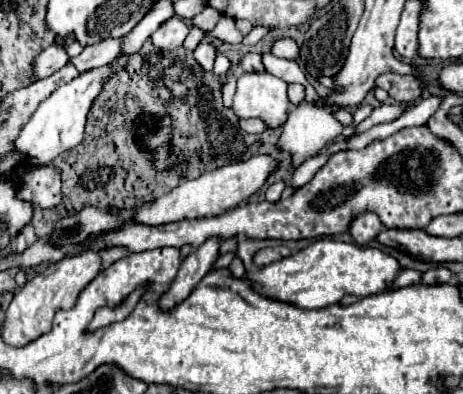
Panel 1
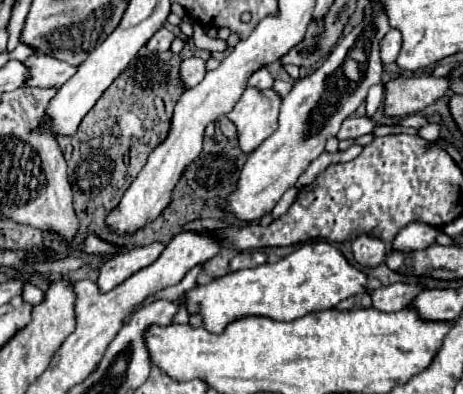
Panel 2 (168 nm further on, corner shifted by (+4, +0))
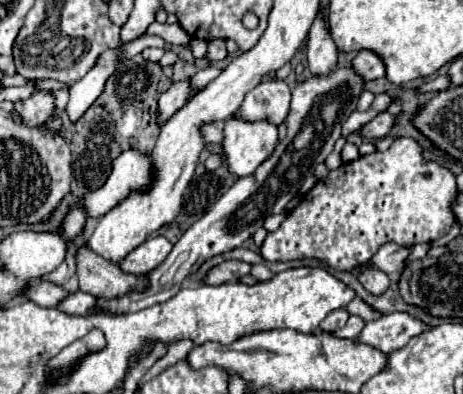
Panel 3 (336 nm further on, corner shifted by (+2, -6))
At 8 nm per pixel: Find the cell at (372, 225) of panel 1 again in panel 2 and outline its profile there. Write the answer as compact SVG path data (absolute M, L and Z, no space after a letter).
M358 236L352 242L352 252L358 264L362 266L370 266L376 268L378 264L382 264L386 260L388 254L388 246L378 240L378 238L370 238L370 236Z

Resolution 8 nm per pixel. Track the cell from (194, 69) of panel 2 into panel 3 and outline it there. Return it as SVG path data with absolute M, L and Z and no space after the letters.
M190 78L174 82L158 100L158 122L164 124L176 110L180 110L190 96Z

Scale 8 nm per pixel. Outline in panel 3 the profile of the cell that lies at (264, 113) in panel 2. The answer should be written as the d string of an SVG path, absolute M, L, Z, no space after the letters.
M238 116L226 120L224 128L224 156L230 172L238 178L248 176L264 162L278 142L278 128L268 120L246 122Z

